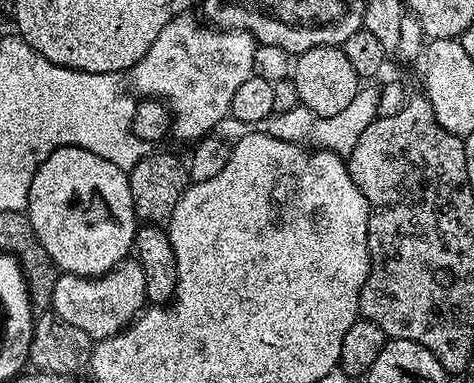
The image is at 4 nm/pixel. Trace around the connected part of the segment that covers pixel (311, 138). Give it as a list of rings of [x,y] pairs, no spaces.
[[[359,89],[353,101],[342,110],[330,117],[314,115],[309,109],[301,104],[295,108],[281,113],[273,113],[265,122],[260,124],[260,132],[267,136],[275,137],[276,140],[285,141],[287,144],[295,144],[296,147],[304,147],[308,150],[321,150],[333,152],[336,155],[347,157],[355,144],[359,141],[360,134],[367,129],[367,125],[374,122],[379,115],[378,102]]]

